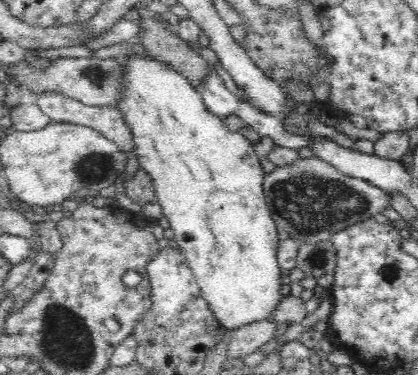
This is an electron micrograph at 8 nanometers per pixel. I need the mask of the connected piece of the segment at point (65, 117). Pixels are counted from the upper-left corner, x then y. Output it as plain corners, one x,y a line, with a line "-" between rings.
55,92
36,95
36,104
51,121
92,127
116,143
120,151
128,153
135,147
133,134
116,107
88,106

